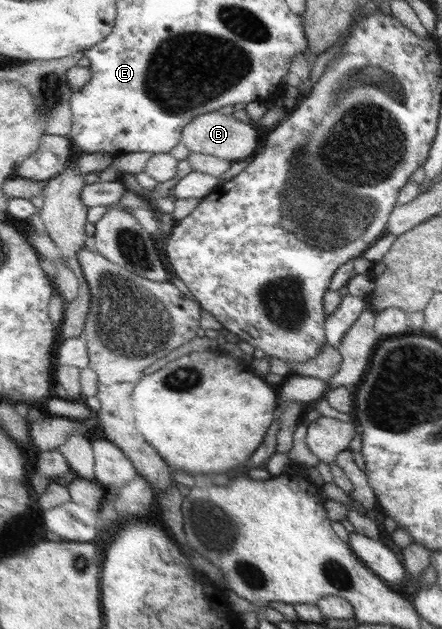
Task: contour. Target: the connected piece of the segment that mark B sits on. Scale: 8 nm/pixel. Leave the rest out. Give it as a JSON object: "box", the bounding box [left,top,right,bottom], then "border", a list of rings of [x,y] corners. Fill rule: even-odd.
{"box":[181,110,258,162],"border":[[[218,110],[198,115],[182,130],[181,138],[190,152],[212,155],[230,162],[250,158],[254,154],[253,149],[258,146],[257,133],[251,122],[242,123],[231,114],[222,114]]]}

